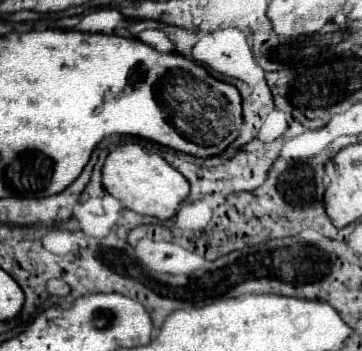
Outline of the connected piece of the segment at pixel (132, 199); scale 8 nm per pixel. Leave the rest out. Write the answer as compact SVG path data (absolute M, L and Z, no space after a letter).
M131 140L107 154L101 168L101 186L113 198L121 200L125 208L139 214L155 216L159 220L171 218L179 202L189 192L187 180L163 160L159 151L151 151L150 147L143 142Z

